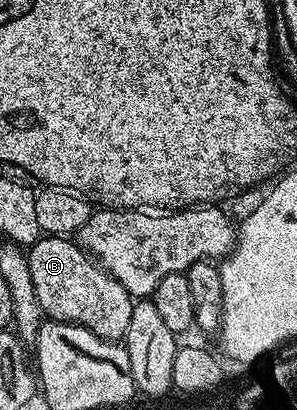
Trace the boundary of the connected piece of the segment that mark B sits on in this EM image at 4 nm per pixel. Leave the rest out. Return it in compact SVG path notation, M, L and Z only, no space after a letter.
M45 235L28 248L27 254L31 285L35 285L42 316L91 329L95 337L124 340L134 296L129 295L115 277L108 275L80 243L63 235Z

